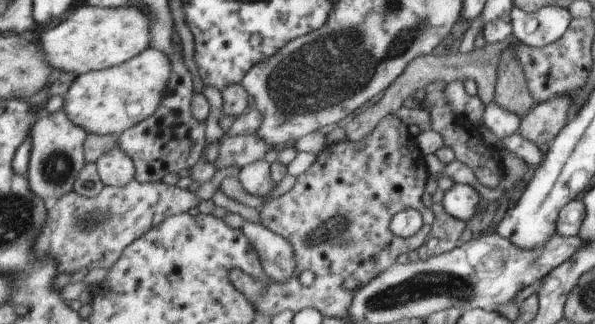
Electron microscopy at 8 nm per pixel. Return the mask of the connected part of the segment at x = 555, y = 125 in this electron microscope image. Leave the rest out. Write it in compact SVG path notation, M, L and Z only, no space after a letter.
M558 97L534 104L531 111L521 118L519 133L522 138L536 146L550 144L566 126L571 100L568 97Z

